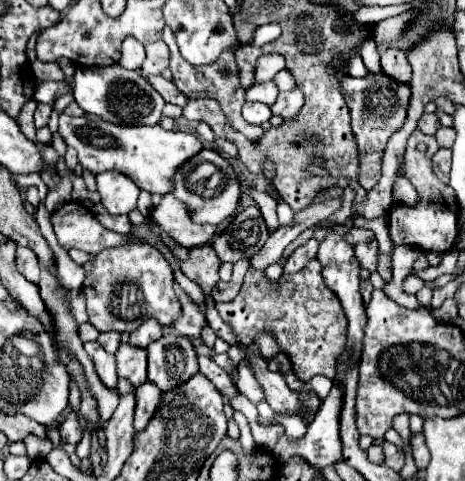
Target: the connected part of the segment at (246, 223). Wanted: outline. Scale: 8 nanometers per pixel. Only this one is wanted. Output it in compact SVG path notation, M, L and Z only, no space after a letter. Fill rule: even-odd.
M248 206L234 216L224 234L216 236L212 248L222 262L236 262L256 254L266 240L268 228L258 206Z

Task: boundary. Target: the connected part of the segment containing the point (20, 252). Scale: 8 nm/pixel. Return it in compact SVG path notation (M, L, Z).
M18 246L18 250L16 250L16 268L28 282L38 284L38 280L40 280L40 266L38 266L38 258L36 258L34 250Z

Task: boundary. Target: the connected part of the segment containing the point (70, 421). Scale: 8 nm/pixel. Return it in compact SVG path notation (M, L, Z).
M70 412L66 416L66 420L60 424L60 436L64 442L70 442L70 444L78 444L80 438L82 438L82 426L78 422L78 416L76 412Z

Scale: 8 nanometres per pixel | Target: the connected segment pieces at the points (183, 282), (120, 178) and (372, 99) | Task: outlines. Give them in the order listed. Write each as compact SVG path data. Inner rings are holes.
M178 264L173 265L172 268L175 281L178 282L180 287L198 304L202 313L205 313L204 293L200 286L185 276Z
M102 172L96 174L98 194L102 206L110 214L128 214L136 208L140 188L120 172Z
M368 72L366 76L362 78L352 78L352 76L344 76L344 74L336 74L338 76L338 84L340 84L340 90L346 98L346 104L348 104L348 110L350 110L350 116L352 116L352 132L354 132L354 138L356 138L356 144L358 144L358 162L360 162L360 174L358 174L358 184L366 190L372 190L378 180L380 180L380 164L382 164L382 152L384 152L384 146L386 146L386 140L404 126L404 120L406 120L406 114L408 114L408 102L410 102L410 84L402 84L402 82L396 82L394 78L388 78L384 76L382 72L374 74L374 72ZM370 106L398 106L396 112L388 118L384 116L378 116L376 114L376 108L370 108Z

